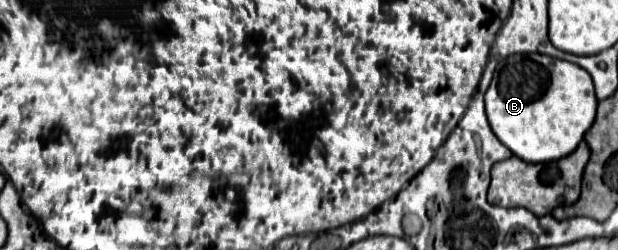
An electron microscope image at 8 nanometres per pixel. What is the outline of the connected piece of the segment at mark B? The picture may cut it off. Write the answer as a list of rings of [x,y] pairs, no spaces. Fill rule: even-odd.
[[[541,53],[501,59],[485,91],[485,113],[497,139],[527,163],[543,163],[569,155],[593,125],[597,97],[591,75],[569,61]]]

